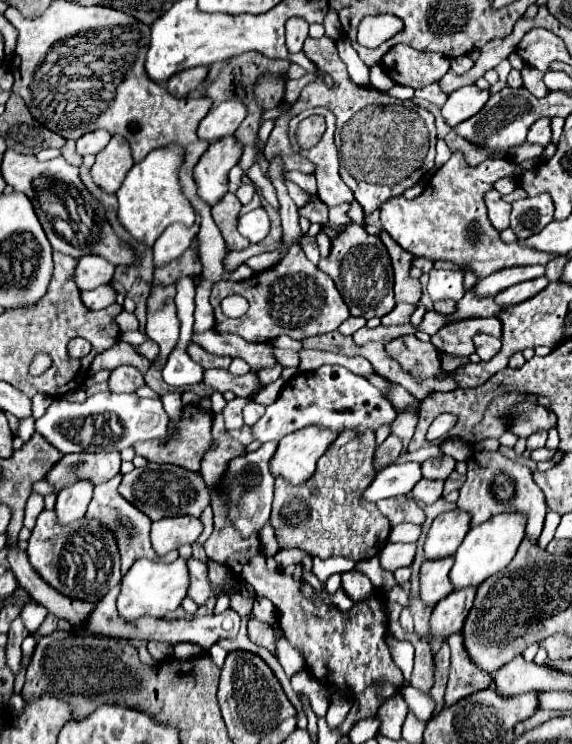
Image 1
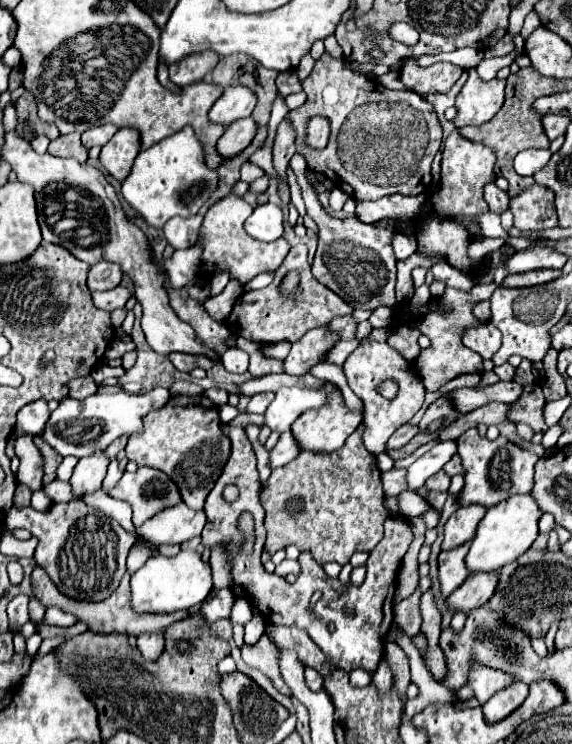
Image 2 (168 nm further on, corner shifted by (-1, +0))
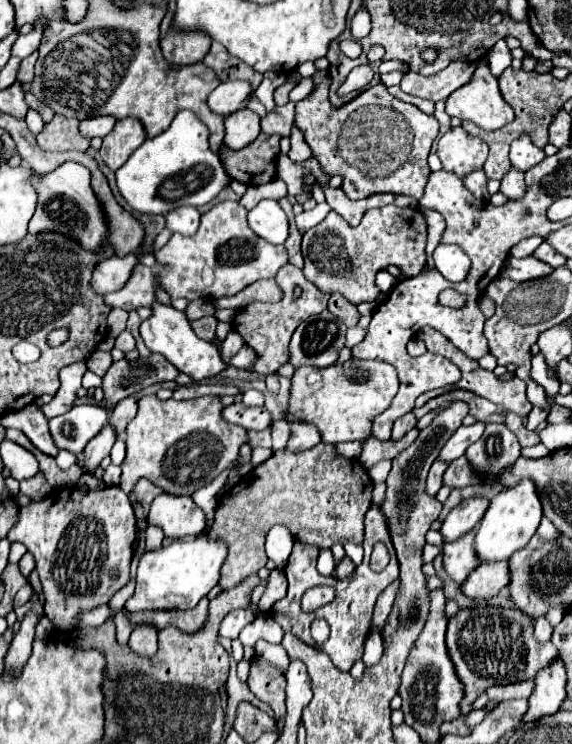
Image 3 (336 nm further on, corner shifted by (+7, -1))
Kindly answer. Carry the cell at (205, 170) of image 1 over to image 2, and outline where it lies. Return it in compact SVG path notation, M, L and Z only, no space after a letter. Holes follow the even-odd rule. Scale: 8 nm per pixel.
M243 118L243 120L227 126L225 128L225 134L217 142L217 152L225 160L235 158L237 154L241 154L251 144L255 132L257 132L257 126L249 118Z

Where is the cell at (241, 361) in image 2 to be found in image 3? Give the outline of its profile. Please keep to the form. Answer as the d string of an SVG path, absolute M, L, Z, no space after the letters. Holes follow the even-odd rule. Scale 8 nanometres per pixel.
M231 329L231 333L227 335L227 339L225 339L223 347L221 347L221 357L223 357L223 361L229 363L229 359L231 359L243 345L245 345L243 337L241 337L235 329Z

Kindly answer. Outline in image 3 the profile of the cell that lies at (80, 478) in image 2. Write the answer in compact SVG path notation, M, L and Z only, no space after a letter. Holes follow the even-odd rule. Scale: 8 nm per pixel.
M107 423L103 427L103 431L99 431L99 435L95 435L95 439L91 439L87 443L87 447L85 447L85 465L95 471L99 467L101 459L109 455L109 451L111 451L111 447L113 447L115 441L117 441L117 433Z

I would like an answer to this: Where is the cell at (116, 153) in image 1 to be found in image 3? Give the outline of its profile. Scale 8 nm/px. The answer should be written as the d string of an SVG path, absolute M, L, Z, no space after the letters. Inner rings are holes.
M135 117L119 119L113 131L103 139L101 157L111 171L117 171L145 139L147 133L139 119Z

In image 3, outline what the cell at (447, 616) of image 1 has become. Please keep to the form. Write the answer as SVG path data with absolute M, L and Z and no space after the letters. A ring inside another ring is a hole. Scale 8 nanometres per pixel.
M483 561L461 587L469 599L487 599L503 591L509 581L507 561Z

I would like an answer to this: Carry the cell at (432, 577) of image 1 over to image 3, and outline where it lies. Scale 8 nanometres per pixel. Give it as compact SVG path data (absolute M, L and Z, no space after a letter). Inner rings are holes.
M475 529L459 537L457 541L443 545L443 565L445 571L457 581L463 583L463 579L469 577L469 573L481 563L481 559L475 555Z

